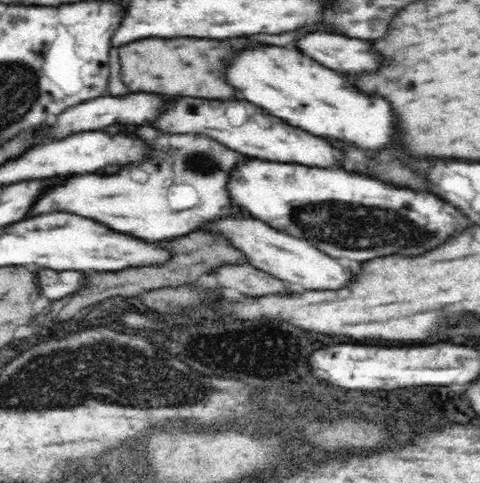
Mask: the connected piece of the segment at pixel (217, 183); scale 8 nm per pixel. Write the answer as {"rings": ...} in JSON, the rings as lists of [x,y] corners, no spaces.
{"rings":[[[141,126],[135,132],[153,148],[145,162],[121,168],[119,182],[113,182],[117,176],[109,176],[109,182],[101,184],[97,174],[83,174],[81,178],[69,178],[63,186],[47,188],[31,206],[27,216],[49,212],[79,214],[109,226],[115,233],[121,232],[147,243],[170,241],[191,232],[203,231],[202,226],[217,217],[247,217],[229,201],[226,192],[232,168],[246,155],[225,146],[213,146],[207,136],[157,134],[157,130],[149,130],[149,126]]]}

